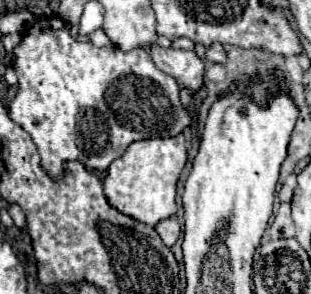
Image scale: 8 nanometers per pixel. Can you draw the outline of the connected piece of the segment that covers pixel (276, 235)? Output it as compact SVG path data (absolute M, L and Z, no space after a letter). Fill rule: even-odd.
M281 203L273 225L269 229L271 239L281 239L281 237L295 237L295 227L293 227L293 219L291 219L291 205Z

